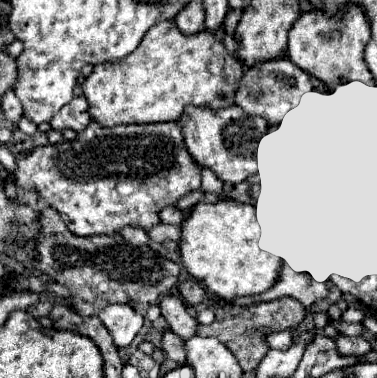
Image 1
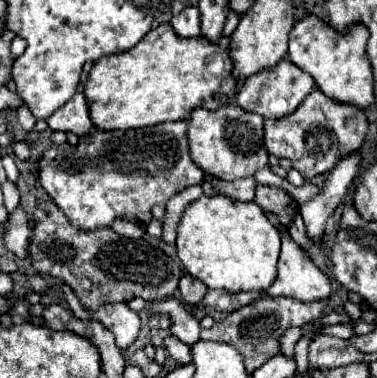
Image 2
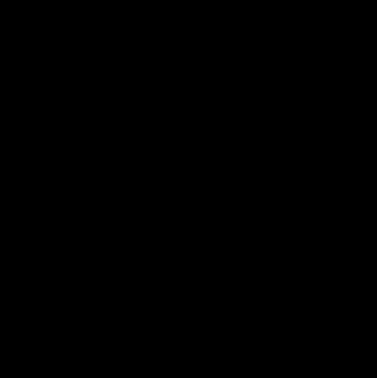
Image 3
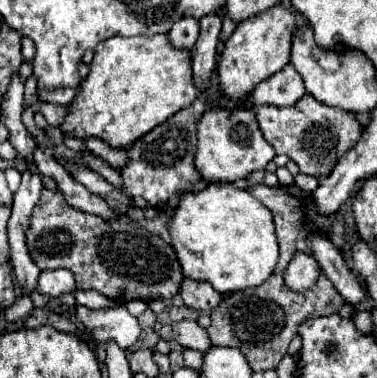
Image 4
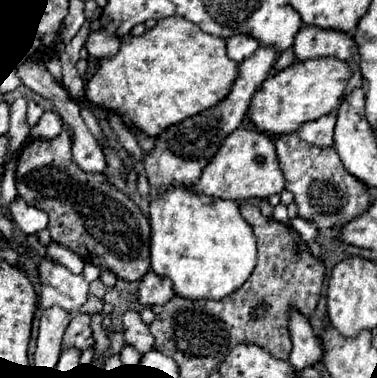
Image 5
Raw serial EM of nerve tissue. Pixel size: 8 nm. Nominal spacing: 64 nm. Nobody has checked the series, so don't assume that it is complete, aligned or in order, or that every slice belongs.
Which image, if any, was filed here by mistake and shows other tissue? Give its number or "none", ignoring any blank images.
none

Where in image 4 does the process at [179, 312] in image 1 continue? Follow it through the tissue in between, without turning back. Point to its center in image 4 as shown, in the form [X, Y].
[192, 337]

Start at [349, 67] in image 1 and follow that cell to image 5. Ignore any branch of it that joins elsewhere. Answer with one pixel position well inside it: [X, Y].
[361, 156]

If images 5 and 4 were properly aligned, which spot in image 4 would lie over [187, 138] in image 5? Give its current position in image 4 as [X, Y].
[167, 143]

